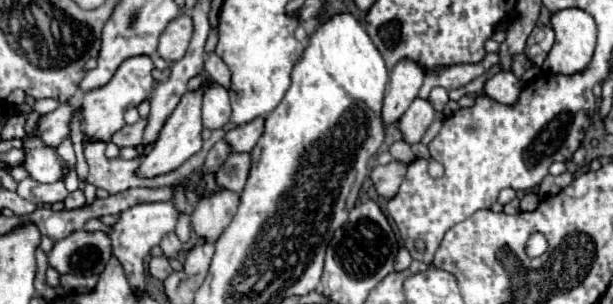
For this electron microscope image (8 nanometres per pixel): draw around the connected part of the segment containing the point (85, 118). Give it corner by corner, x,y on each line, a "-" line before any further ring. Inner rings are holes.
133,56
127,58
115,76
101,88
91,90
85,94
81,104
81,122
83,122
83,136
85,138
99,138
99,142
109,142
115,132
119,132
125,126
123,114
127,108
141,104
145,98
151,96
155,80
151,76
153,62
149,56

